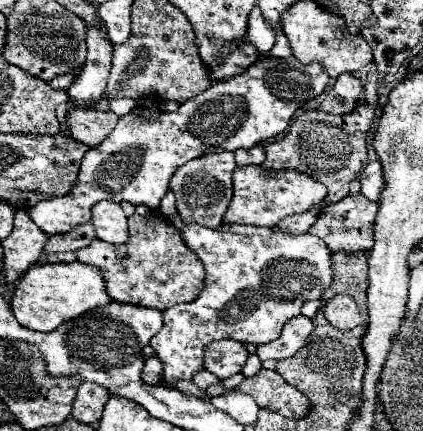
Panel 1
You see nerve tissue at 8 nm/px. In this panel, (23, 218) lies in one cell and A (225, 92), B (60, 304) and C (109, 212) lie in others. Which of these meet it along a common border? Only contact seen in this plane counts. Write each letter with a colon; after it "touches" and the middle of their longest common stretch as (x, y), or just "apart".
A: touches (37, 225)
B: touches (30, 266)
C: apart

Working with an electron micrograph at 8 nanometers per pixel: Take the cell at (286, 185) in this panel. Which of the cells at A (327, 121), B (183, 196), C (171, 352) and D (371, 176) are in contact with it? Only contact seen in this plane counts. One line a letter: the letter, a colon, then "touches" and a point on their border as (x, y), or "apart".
A: touches (303, 172)
B: touches (231, 195)
C: touches (249, 224)
D: apart

